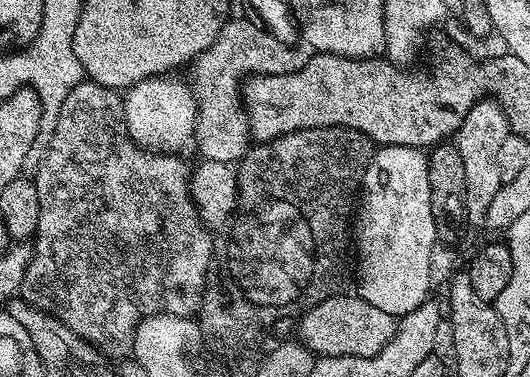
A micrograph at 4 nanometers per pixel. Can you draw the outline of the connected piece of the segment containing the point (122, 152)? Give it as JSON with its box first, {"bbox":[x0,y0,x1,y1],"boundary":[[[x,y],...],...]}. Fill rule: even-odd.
{"bbox":[20,79,238,359],"boundary":[[[84,79],[64,99],[64,103],[58,109],[58,118],[53,131],[48,135],[50,146],[38,165],[38,170],[32,173],[32,180],[36,187],[36,195],[40,199],[40,219],[38,231],[32,238],[32,252],[30,262],[26,268],[26,274],[22,280],[20,290],[21,300],[35,305],[37,309],[58,317],[76,335],[80,335],[97,347],[107,358],[118,359],[131,352],[134,340],[134,331],[138,324],[147,317],[165,315],[167,317],[186,318],[194,312],[198,300],[198,293],[202,284],[202,273],[205,272],[206,257],[209,252],[209,242],[203,233],[201,223],[219,225],[233,218],[238,208],[238,175],[233,164],[225,165],[219,161],[203,160],[202,166],[194,173],[194,206],[192,198],[186,194],[186,165],[174,155],[151,155],[147,150],[139,149],[138,144],[128,135],[128,127],[124,119],[124,107],[122,106],[123,94],[117,89],[109,89],[96,82]]]}

